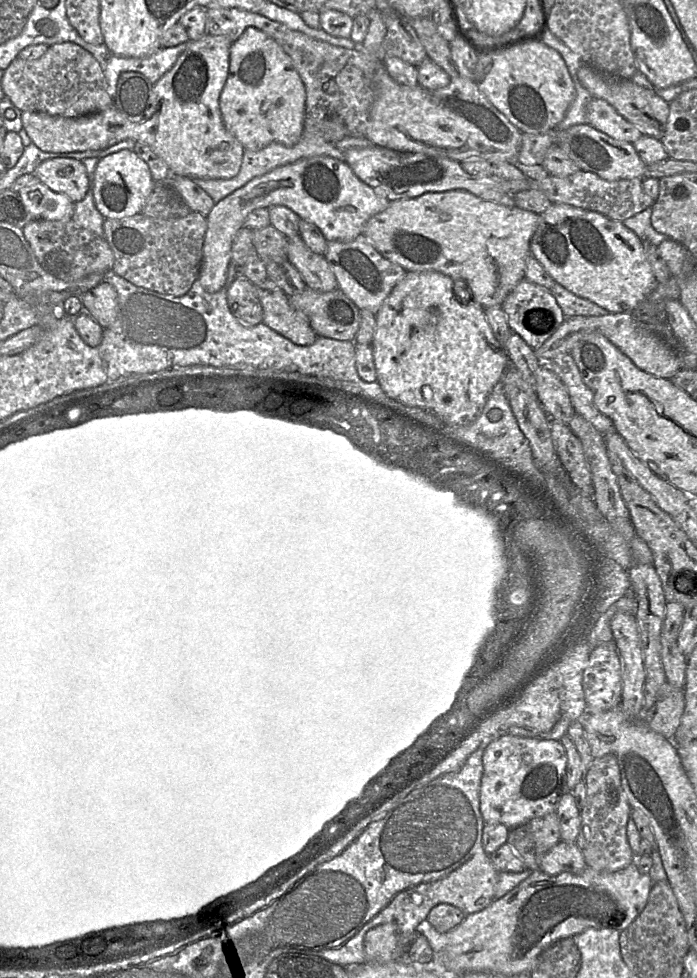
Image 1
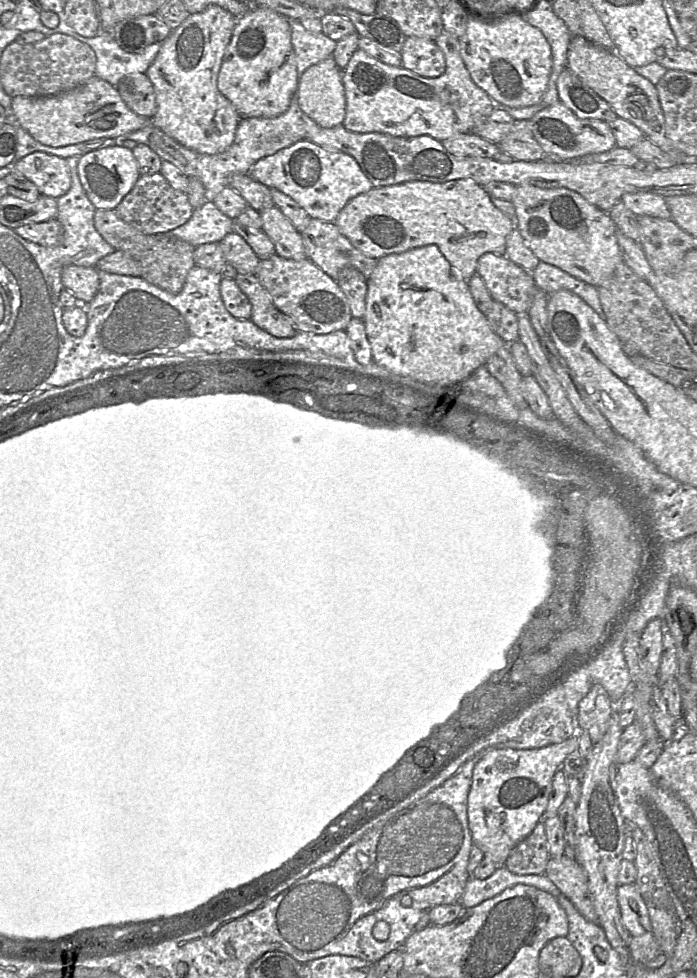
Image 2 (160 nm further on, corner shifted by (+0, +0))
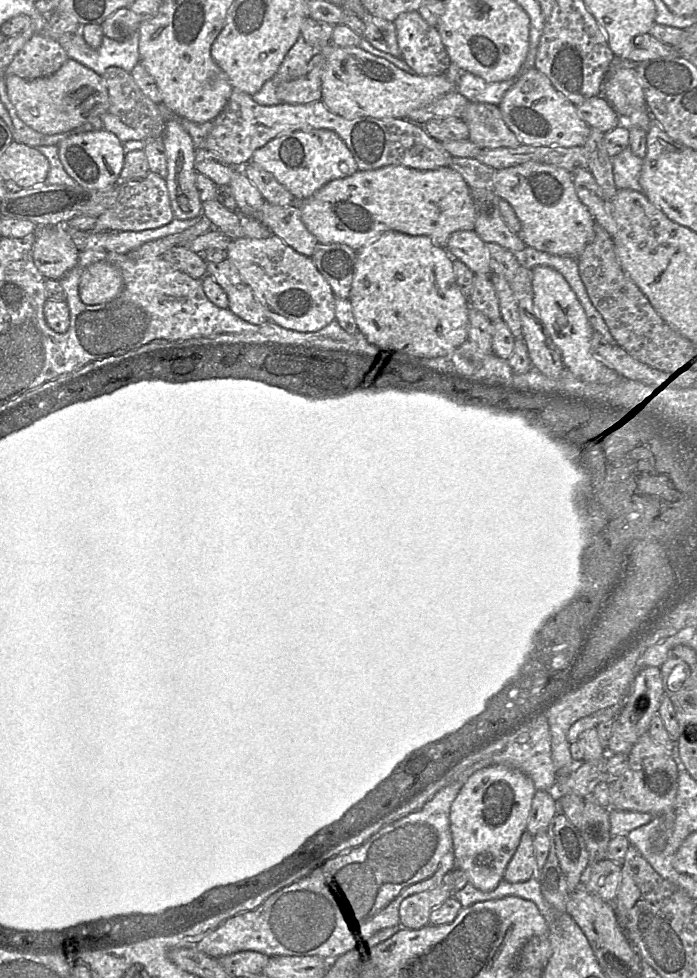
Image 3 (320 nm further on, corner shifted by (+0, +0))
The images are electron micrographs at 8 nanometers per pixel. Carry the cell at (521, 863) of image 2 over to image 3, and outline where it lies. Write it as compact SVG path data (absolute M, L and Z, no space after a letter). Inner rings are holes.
M525 831L519 845L508 863L504 880L510 883L524 882L536 876L536 858L533 847L534 835Z

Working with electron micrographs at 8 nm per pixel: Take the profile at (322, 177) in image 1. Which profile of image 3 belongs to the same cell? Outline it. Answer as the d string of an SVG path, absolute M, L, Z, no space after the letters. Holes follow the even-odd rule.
M327 129L295 131L272 139L253 153L251 162L273 174L296 201L309 198L330 181L349 177L358 171L345 143L335 132Z

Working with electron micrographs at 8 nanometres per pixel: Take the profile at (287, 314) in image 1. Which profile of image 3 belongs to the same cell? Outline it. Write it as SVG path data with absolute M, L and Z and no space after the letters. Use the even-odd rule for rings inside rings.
M231 261L207 262L207 271L227 294L230 311L252 324L259 325L267 321L262 305Z

